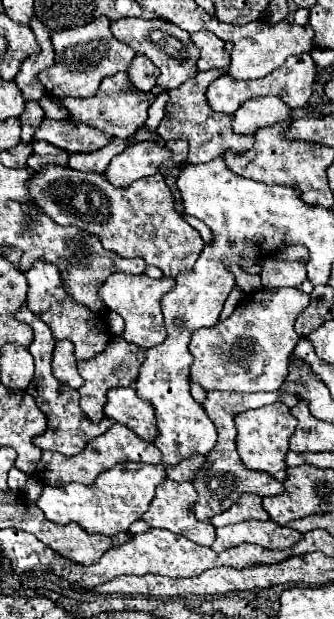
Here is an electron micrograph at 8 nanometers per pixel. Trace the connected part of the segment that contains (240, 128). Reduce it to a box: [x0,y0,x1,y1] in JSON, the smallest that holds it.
[233,97,293,133]

